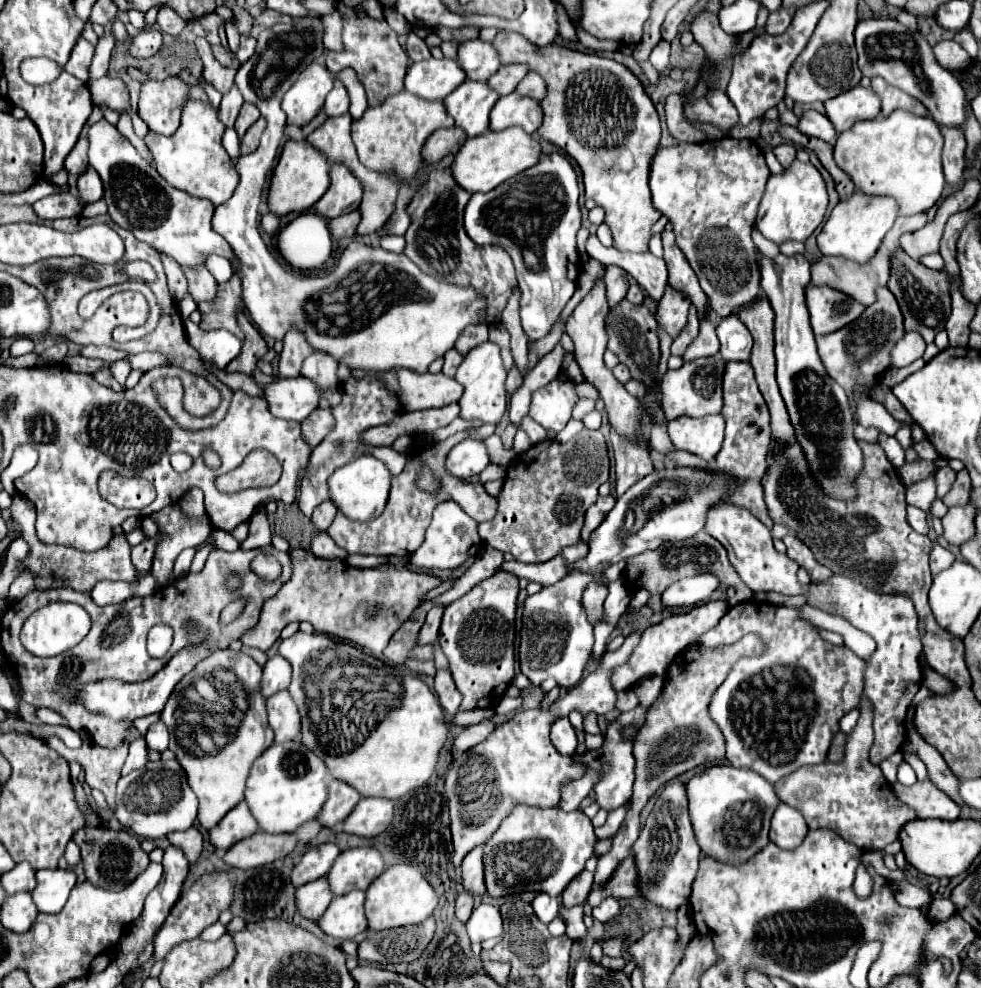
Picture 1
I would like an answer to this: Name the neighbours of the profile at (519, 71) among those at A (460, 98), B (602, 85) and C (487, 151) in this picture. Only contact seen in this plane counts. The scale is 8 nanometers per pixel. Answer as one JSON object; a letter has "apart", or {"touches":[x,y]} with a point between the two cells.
{"A":{"touches":[493,88]},"B":{"touches":[518,62]},"C":"apart"}

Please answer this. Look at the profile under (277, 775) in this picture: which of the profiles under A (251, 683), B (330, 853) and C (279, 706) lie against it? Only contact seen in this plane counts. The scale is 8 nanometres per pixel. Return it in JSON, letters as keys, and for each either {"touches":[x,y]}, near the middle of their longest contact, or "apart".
{"A":{"touches":[251,769]},"B":"apart","C":{"touches":[287,741]}}

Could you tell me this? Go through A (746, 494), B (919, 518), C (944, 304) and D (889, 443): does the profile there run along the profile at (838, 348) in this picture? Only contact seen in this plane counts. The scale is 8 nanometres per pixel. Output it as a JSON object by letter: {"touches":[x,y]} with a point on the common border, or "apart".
{"A":"apart","B":"apart","C":{"touches":[898,307]},"D":"apart"}

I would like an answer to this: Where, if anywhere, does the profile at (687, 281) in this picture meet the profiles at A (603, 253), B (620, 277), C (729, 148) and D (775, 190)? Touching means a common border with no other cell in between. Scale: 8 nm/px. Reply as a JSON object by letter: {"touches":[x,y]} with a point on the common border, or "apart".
{"A":{"touches":[666,269]},"B":"apart","C":{"touches":[693,271]},"D":"apart"}

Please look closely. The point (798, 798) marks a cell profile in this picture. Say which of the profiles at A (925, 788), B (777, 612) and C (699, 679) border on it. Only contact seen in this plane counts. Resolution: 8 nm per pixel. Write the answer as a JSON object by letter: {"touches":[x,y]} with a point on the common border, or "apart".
{"A":{"touches":[904,802]},"B":{"touches":[799,768]},"C":"apart"}

